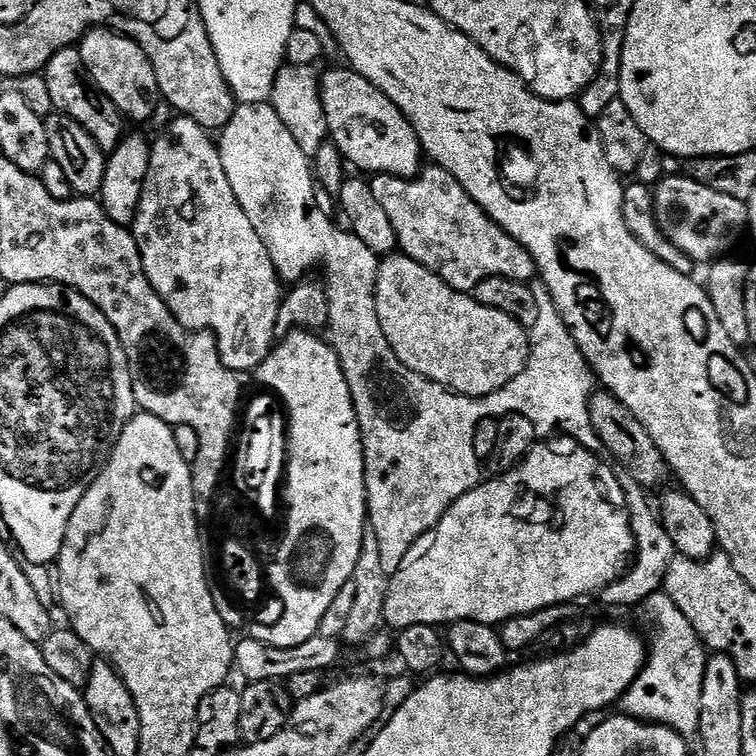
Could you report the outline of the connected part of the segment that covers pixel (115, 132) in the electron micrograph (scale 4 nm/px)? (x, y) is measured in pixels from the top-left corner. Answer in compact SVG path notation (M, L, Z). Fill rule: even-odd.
M79 47L63 48L58 54L54 54L54 58L50 58L50 62L44 67L42 75L57 113L74 118L74 122L78 122L78 126L82 126L82 130L86 130L86 134L94 138L101 152L110 154L120 145L126 135L125 117L109 102L106 94L102 94L92 83L92 77L82 62Z

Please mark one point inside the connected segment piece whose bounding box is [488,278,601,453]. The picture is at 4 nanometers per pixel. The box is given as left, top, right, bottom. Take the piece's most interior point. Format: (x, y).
(554, 390)

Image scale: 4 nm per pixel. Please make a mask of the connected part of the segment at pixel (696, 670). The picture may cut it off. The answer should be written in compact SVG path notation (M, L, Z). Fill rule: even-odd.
M658 591L654 594L650 594L650 598L645 600L642 605L643 611L648 611L648 620L652 623L652 640L650 636L650 647L646 652L646 659L644 661L644 668L638 674L635 684L631 684L627 690L625 690L623 696L618 701L618 708L623 715L634 716L638 720L646 720L649 724L661 724L667 728L672 728L679 736L685 738L692 738L699 733L700 730L700 711L702 710L702 682L704 681L704 675L706 674L706 666L708 665L708 658L710 655L709 649L704 647L704 643L698 638L698 634L694 630L694 626L690 626L689 620L686 618L686 614L682 614L682 610L678 610L678 606L674 606L674 602L669 598L665 592Z

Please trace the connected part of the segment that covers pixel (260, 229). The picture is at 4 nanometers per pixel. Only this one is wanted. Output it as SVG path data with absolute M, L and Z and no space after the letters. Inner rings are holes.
M286 64L275 78L269 103L237 105L230 122L219 133L217 148L234 196L238 198L246 218L253 223L258 238L266 246L281 281L298 283L309 275L306 273L310 270L324 266L324 285L329 304L328 338L338 354L350 386L360 427L360 441L364 447L368 524L374 538L378 538L382 567L391 577L410 546L414 546L422 534L439 522L455 500L481 483L482 460L476 457L478 434L472 431L472 424L480 428L476 420L482 425L484 421L480 418L480 404L472 404L474 396L457 396L441 384L422 378L422 374L414 374L414 370L402 366L390 342L386 342L376 309L380 258L364 242L350 238L347 231L338 230L334 220L319 210L314 202L317 185L310 158L315 156L328 137L328 123L321 104L319 67L313 64L304 67Z

